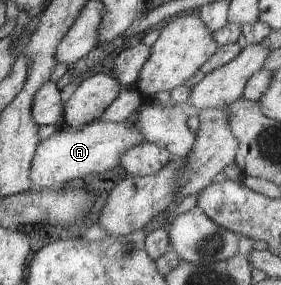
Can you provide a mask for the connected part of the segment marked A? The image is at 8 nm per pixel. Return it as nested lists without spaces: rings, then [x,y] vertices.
[[[134,118],[128,121],[94,121],[79,129],[57,128],[47,139],[42,139],[35,148],[30,165],[30,180],[35,188],[62,186],[74,178],[84,178],[88,174],[110,172],[121,164],[122,155],[129,148],[146,142],[143,132],[137,127]]]

